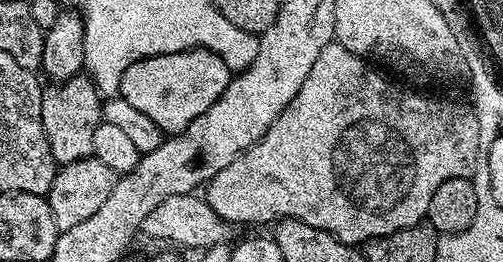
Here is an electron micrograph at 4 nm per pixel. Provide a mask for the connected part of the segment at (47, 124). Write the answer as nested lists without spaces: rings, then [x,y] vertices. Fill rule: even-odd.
[[[79,74],[71,80],[64,80],[47,87],[42,94],[42,121],[44,122],[44,134],[48,138],[48,146],[52,152],[55,165],[72,164],[77,160],[93,157],[92,134],[96,134],[96,126],[103,123],[102,105],[104,97],[90,79],[89,75]]]

